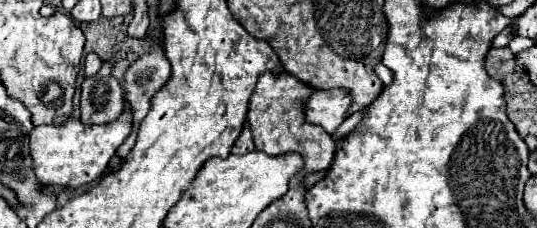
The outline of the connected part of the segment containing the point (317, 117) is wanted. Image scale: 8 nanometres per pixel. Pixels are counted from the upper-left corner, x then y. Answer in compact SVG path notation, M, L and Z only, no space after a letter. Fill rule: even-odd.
M313 91L305 101L305 119L313 125L321 125L327 133L333 133L343 121L351 105L347 91Z

